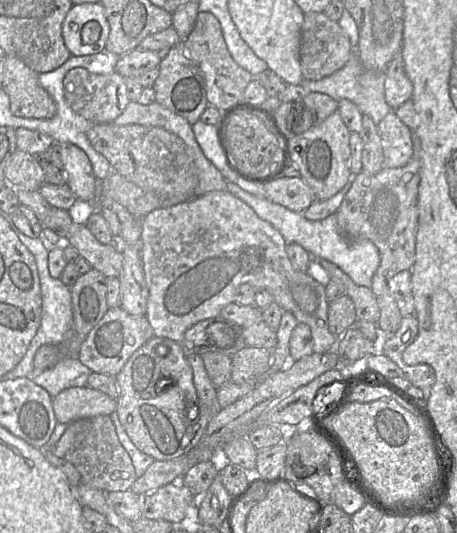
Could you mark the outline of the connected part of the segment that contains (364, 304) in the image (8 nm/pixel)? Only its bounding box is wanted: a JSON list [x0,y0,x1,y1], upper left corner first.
[314,258,380,324]

